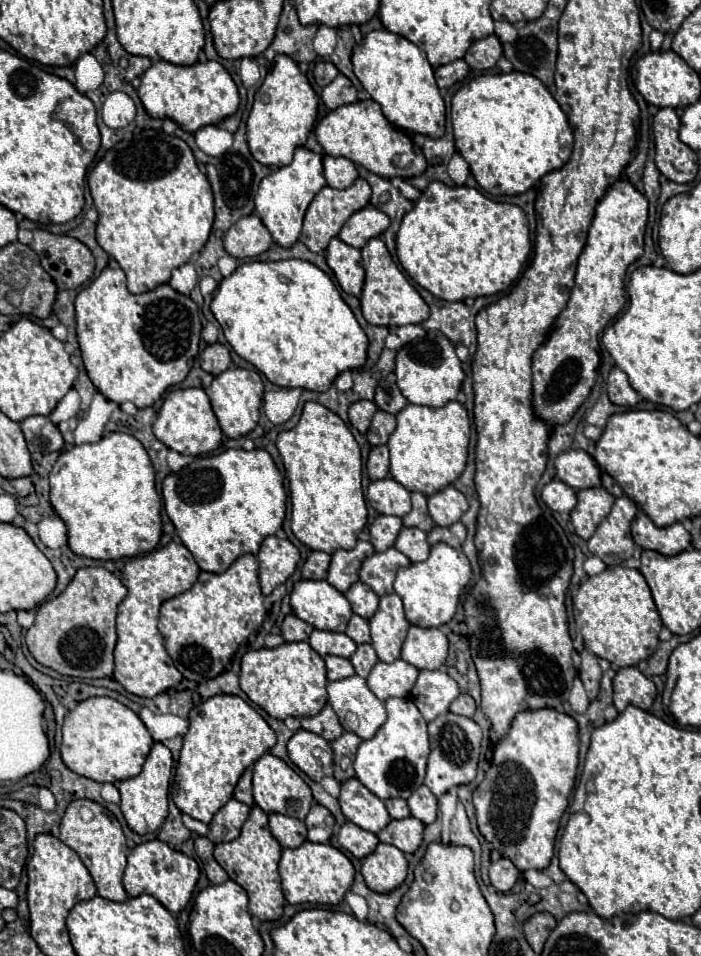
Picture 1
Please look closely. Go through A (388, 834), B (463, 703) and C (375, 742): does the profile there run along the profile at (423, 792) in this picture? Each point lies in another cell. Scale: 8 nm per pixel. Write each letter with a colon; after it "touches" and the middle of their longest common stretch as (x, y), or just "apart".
A: touches (419, 819)
B: apart
C: touches (414, 790)

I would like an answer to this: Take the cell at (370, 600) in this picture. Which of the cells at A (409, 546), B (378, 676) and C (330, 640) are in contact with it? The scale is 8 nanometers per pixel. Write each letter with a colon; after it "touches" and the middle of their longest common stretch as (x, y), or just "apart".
A: apart
B: apart
C: apart

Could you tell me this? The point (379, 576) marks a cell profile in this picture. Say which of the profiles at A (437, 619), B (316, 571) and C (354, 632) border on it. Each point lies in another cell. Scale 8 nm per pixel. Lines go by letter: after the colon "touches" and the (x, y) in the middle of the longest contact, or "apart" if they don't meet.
A: touches (395, 575)
B: apart
C: apart

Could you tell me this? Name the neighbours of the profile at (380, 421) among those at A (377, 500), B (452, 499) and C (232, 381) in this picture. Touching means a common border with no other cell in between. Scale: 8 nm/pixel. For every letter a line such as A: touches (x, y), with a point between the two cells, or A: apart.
A: apart
B: apart
C: apart

